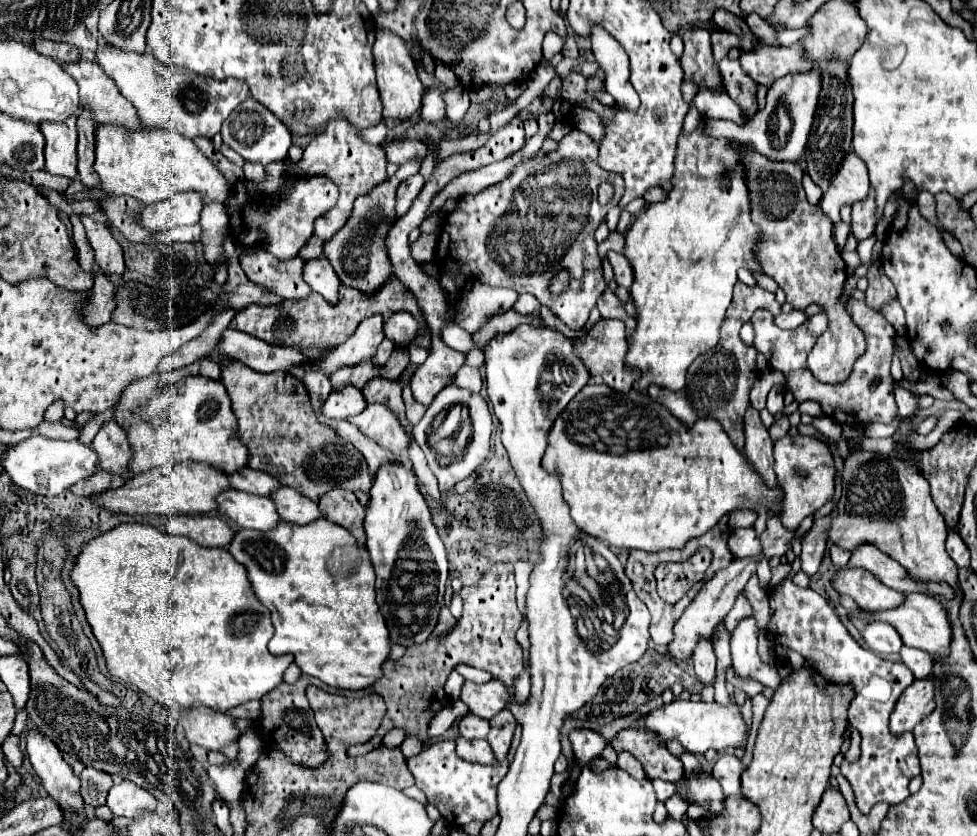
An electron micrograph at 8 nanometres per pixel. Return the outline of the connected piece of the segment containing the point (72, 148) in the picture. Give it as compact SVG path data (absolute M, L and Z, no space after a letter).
M77 117L69 118L61 124L43 122L41 132L47 140L45 144L45 170L55 176L65 176L69 180L77 174Z

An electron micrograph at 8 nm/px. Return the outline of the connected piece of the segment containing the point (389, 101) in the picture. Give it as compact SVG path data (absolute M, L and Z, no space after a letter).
M379 30L377 40L373 44L373 56L375 56L375 70L377 70L377 86L383 102L383 118L399 118L399 120L411 118L413 112L421 106L423 86L417 78L415 62L409 54L407 42L403 42L403 38L391 34L389 30Z

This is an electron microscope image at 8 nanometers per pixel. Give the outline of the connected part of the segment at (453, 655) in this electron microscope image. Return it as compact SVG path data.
M501 562L489 566L477 584L465 588L459 592L463 598L463 614L455 628L441 640L429 638L423 644L409 646L401 659L385 662L383 677L375 682L373 690L369 690L383 696L387 704L387 714L381 724L383 732L391 728L405 728L407 738L415 736L423 746L427 746L431 742L427 734L431 718L449 704L445 682L455 666L467 664L489 670L493 672L495 680L501 680L509 688L513 688L513 678L525 668L523 650L515 640L515 632L523 622L523 614L519 612L515 600L513 564Z

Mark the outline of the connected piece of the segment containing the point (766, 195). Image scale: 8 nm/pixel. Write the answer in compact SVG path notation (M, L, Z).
M751 146L747 150L743 150L743 154L745 154L743 164L747 170L747 186L751 192L751 206L753 206L751 218L763 232L763 242L759 242L761 266L765 270L765 274L771 276L779 284L779 288L787 294L787 302L791 302L797 310L801 310L803 306L809 306L809 304L819 304L821 312L827 314L827 320L829 320L827 336L821 336L817 340L817 344L813 346L813 350L809 354L809 370L821 382L827 382L827 384L843 382L851 374L855 360L865 352L865 336L859 330L859 326L855 326L855 322L847 314L845 302L841 300L845 280L847 280L847 270L845 270L845 262L833 242L833 222L829 216L823 214L821 208L811 206L807 202L807 196L805 196L803 184L801 184L803 170L797 164L773 162L769 158L761 156L759 152L755 152Z

